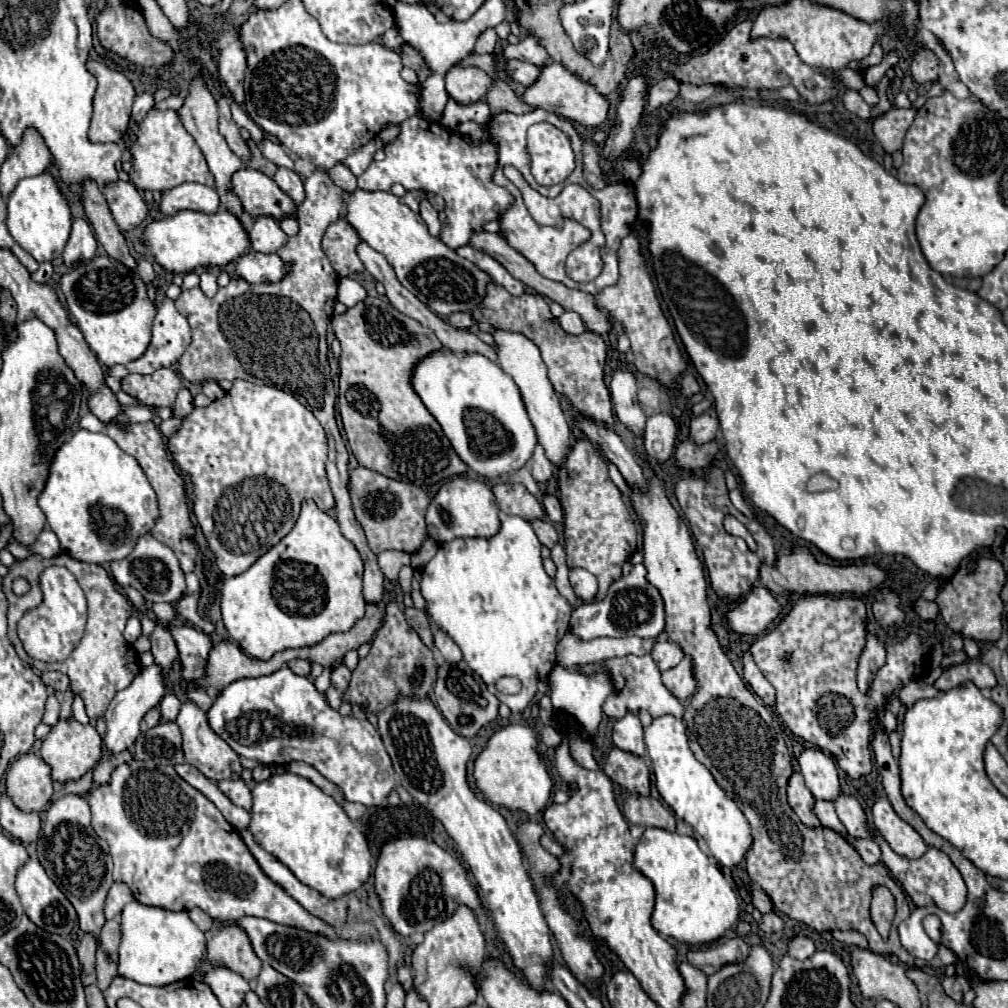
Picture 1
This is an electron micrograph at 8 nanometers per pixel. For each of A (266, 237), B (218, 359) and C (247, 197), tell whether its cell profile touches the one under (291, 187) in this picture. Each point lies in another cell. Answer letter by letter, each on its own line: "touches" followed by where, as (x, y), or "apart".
A: apart
B: touches (304, 193)
C: touches (284, 191)

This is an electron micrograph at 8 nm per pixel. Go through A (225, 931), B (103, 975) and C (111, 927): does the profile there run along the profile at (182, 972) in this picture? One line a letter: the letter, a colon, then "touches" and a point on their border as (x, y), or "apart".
A: touches (205, 946)
B: touches (117, 967)
C: touches (120, 938)

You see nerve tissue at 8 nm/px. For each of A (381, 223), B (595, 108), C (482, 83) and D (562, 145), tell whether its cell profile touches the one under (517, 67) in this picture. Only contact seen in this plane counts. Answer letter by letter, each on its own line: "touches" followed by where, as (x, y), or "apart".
A: apart
B: touches (536, 80)
C: apart
D: apart

